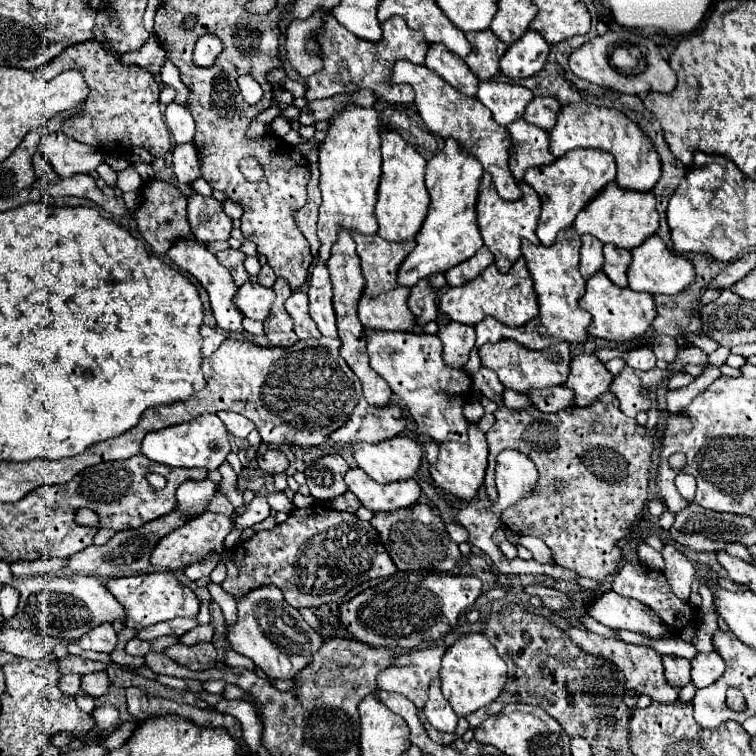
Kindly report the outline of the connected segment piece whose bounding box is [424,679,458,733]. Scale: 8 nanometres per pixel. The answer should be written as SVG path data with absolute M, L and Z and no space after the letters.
M434 679L428 687L428 699L424 705L424 715L428 717L432 727L436 727L438 731L454 733L458 717L440 691L440 679Z

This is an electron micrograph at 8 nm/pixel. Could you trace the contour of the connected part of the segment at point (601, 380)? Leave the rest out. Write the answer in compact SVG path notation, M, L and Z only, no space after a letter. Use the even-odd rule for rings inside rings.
M580 353L570 361L570 375L564 383L574 397L572 405L574 407L584 407L592 403L598 395L606 393L610 389L612 375L606 371L606 367L594 357Z

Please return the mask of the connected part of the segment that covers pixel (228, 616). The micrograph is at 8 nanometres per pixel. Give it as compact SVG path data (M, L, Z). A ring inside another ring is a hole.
M210 583L208 585L208 591L210 591L210 595L212 595L212 599L220 605L220 609L222 609L222 613L224 613L224 621L228 623L228 625L232 625L232 623L236 623L236 599L230 595L230 593L226 593L220 585L216 585L216 583Z

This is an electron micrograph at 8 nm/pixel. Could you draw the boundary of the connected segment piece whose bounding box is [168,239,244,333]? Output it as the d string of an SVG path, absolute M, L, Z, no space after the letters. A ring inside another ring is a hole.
M176 239L176 243L168 249L168 257L186 273L190 273L208 293L208 301L210 301L210 309L214 313L214 319L218 323L220 329L228 331L228 333L240 333L242 331L242 319L244 315L240 315L240 311L236 311L236 307L232 307L232 295L236 293L236 285L232 283L232 277L228 275L228 269L222 267L218 263L218 259L198 241L192 239Z

